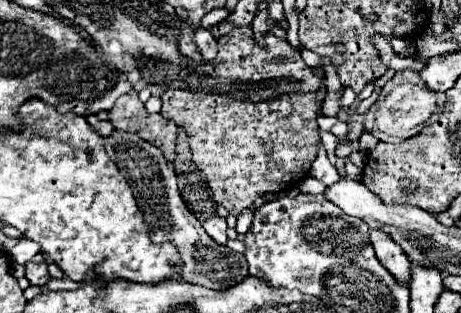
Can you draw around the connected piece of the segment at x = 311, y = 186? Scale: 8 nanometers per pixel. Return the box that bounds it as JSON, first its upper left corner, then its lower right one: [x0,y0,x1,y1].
[298,177,325,194]

